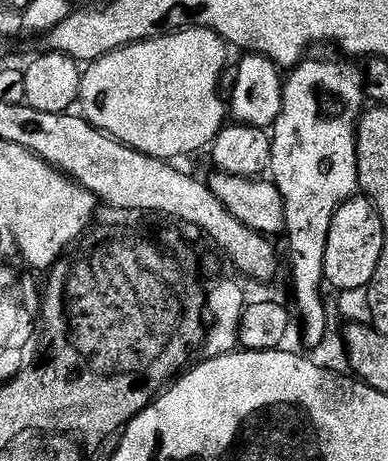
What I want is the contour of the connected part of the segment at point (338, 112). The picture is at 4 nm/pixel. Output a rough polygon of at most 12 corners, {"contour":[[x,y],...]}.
{"contour":[[354,62],[286,76],[270,178],[302,346],[327,330],[325,245],[359,187]]}

